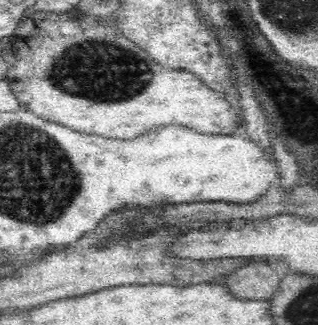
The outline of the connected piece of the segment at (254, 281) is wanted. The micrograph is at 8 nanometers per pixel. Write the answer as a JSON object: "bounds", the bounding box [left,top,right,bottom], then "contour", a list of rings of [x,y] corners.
{"bounds":[221,264,279,300],"contour":[[[247,264],[245,268],[233,270],[221,279],[235,297],[245,300],[270,300],[279,288],[279,276],[269,270],[267,264]]]}

